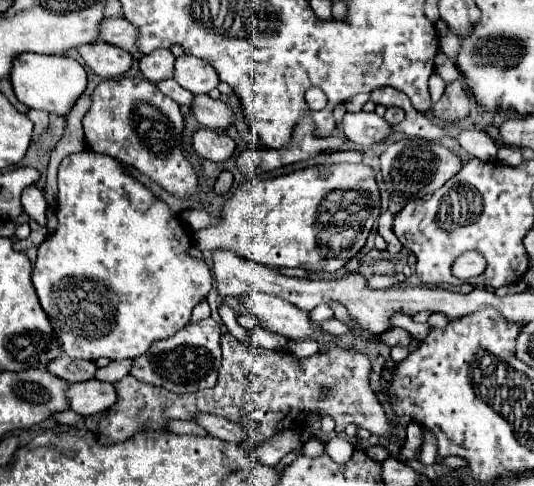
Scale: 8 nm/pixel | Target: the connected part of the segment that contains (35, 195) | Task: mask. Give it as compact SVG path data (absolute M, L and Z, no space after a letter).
M28 187L22 191L22 207L24 211L42 226L46 226L46 199L42 195L42 189Z

